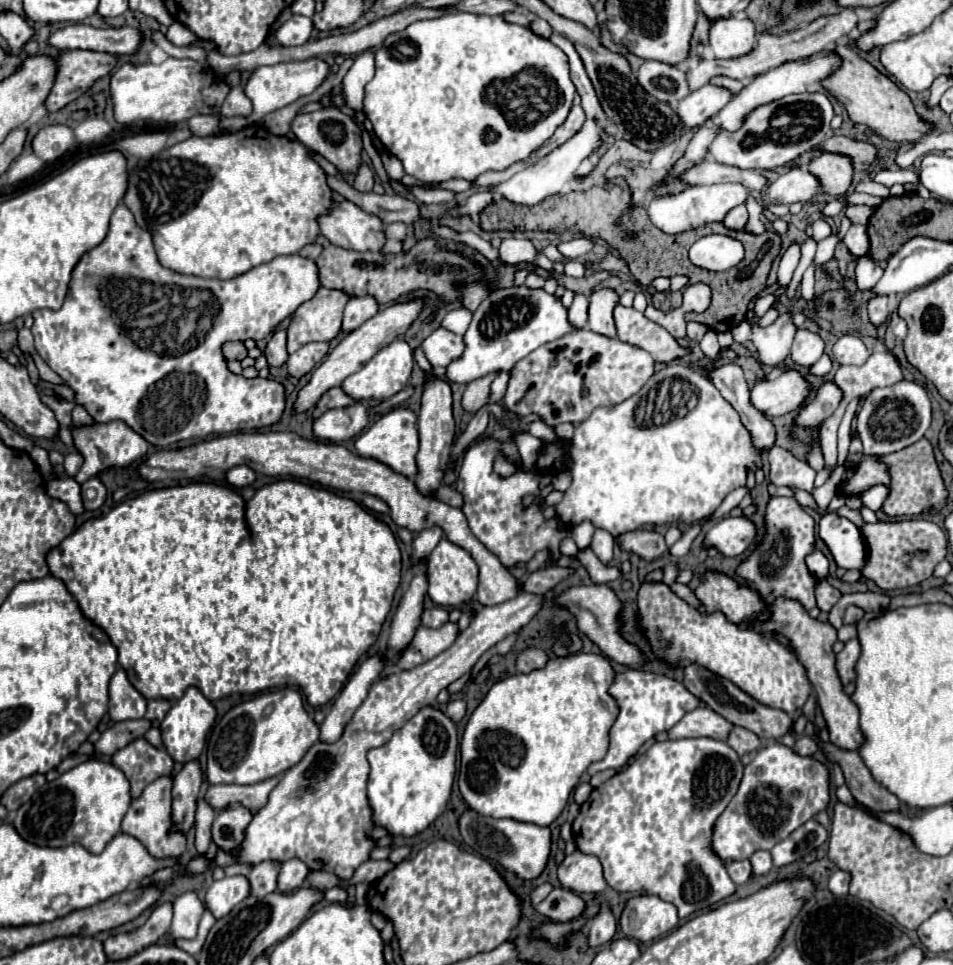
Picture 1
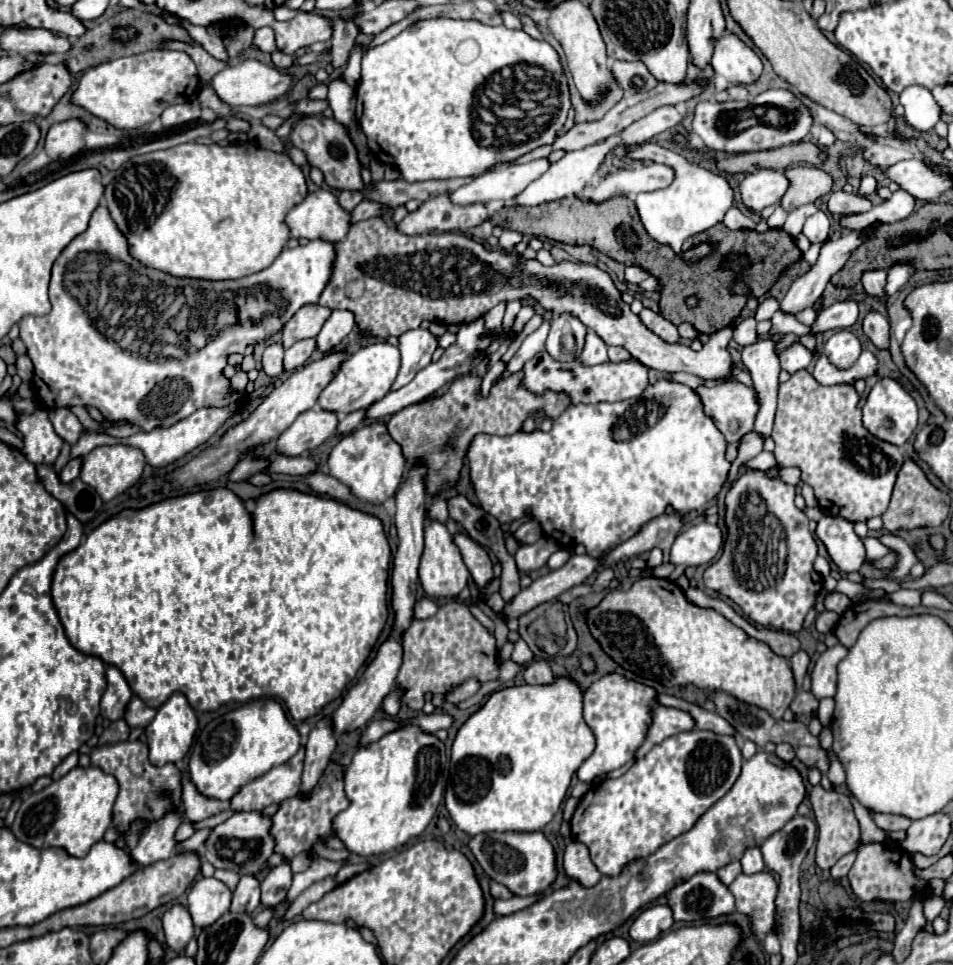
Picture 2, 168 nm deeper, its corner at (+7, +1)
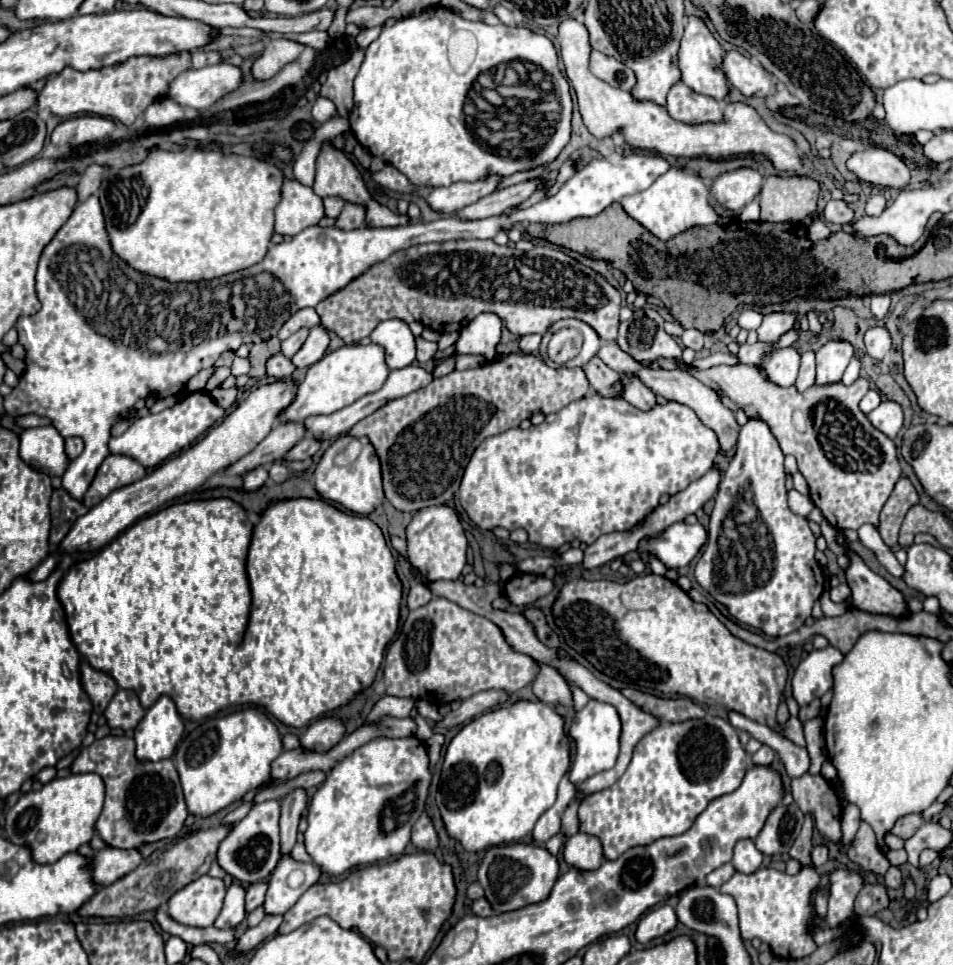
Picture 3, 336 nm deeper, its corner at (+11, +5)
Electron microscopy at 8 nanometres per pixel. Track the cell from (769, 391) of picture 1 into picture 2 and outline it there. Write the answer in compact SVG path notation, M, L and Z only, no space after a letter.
M722 383L716 387L696 387L694 393L700 397L704 405L704 413L714 421L714 425L720 429L720 433L726 439L726 459L734 463L738 455L738 447L742 437L752 429L752 421L756 415L756 395L752 387L746 387L744 383Z

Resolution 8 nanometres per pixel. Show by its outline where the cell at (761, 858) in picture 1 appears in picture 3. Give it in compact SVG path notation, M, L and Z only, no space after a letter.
M742 839L736 843L732 865L740 873L754 873L762 865L762 853L756 849L752 839Z

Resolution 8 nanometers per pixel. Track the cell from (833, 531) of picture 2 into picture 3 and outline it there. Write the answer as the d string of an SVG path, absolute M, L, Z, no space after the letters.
M836 531L836 541L848 557L848 567L844 569L844 573L852 589L854 607L868 613L886 613L886 615L908 613L904 605L904 595L898 589L894 589L886 579L872 573L860 559L860 555L848 547L848 541L840 531Z

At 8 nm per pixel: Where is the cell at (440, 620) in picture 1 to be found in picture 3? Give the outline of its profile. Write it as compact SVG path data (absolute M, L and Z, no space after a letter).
M412 583L410 593L408 593L408 599L406 599L406 605L412 611L412 609L418 609L418 607L426 605L430 599L432 599L432 593L426 587L422 587L418 583Z

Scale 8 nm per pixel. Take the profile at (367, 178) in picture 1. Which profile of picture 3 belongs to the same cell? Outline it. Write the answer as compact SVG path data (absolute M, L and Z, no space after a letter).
M324 197L324 209L326 209L326 217L338 217L344 209L346 201L340 197Z

